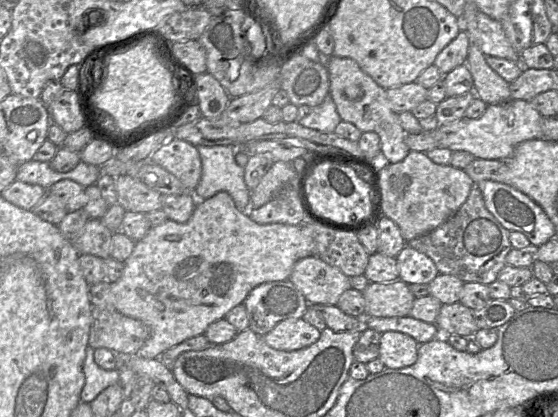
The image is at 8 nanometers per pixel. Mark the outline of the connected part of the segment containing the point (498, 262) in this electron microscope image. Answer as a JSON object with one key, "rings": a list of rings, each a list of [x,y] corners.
{"rings":[[[474,184],[467,200],[452,217],[432,231],[408,241],[406,245],[430,257],[441,274],[456,276],[464,283],[478,282],[489,285],[497,280],[499,272],[507,265],[506,257],[513,248],[509,241],[509,233],[510,231],[488,211],[482,192]]]}

